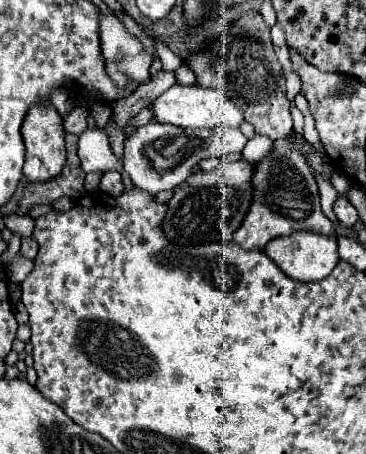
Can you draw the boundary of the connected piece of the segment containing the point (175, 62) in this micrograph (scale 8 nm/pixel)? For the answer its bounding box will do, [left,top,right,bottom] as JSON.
[156,41,182,71]

